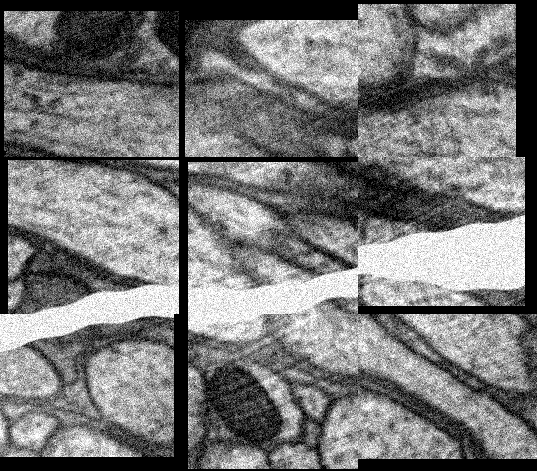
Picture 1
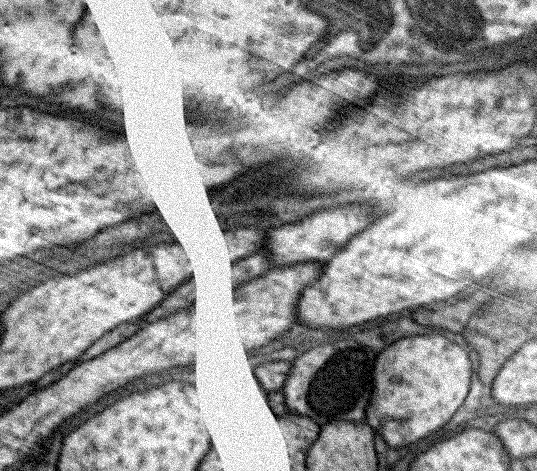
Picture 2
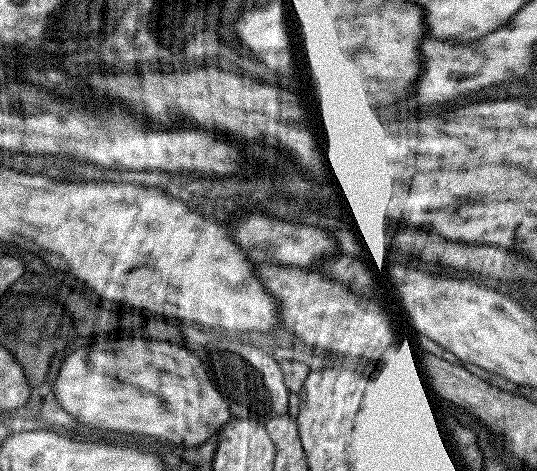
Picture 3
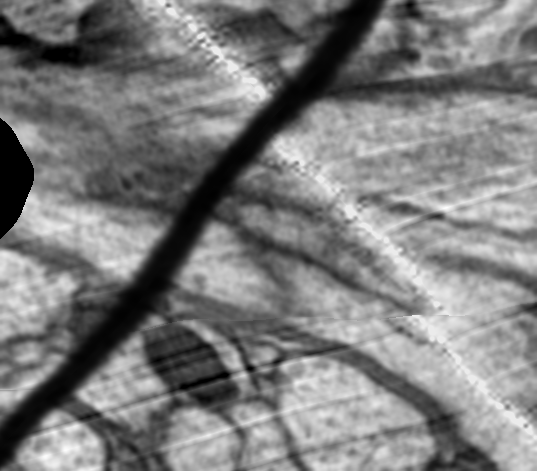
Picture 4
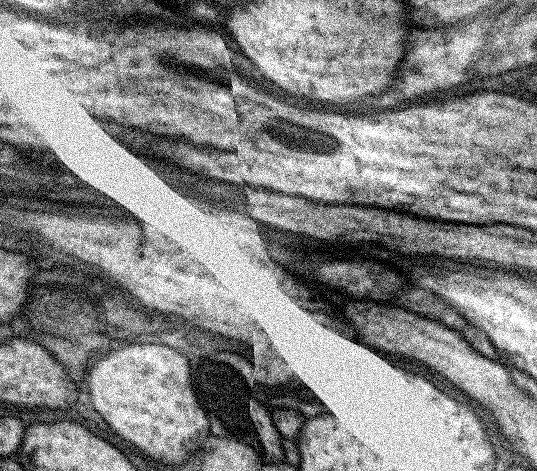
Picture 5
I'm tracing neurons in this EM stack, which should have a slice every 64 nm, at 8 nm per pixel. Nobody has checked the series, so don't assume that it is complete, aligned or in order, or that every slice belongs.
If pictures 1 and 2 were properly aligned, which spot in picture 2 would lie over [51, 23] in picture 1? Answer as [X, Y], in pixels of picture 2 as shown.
[489, 20]

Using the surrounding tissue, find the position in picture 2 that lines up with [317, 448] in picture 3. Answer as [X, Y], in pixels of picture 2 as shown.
[175, 462]

